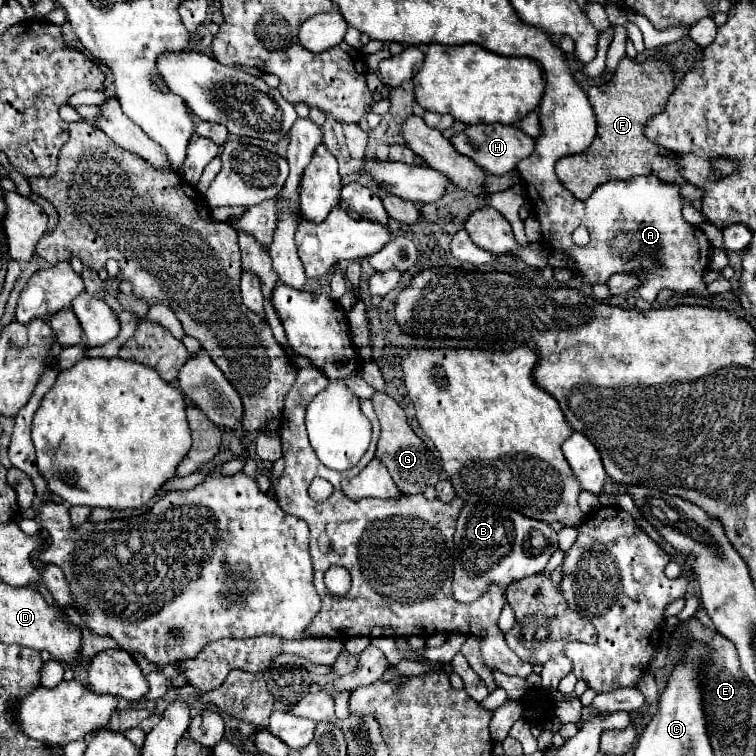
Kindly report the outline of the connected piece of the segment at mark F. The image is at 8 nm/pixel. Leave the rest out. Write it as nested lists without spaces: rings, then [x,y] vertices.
[[[625,55],[617,65],[615,75],[609,79],[609,83],[603,89],[599,87],[587,89],[591,107],[597,115],[597,135],[587,151],[579,155],[563,157],[557,163],[557,175],[561,183],[575,197],[587,199],[597,185],[609,179],[625,179],[625,177],[635,177],[635,175],[657,175],[661,181],[677,183],[681,189],[681,197],[685,201],[699,201],[703,197],[703,189],[691,185],[683,177],[679,159],[675,155],[668,155],[667,150],[653,145],[643,135],[643,125],[647,123],[651,115],[663,109],[673,89],[675,89],[675,71],[671,63],[663,59],[639,63]]]

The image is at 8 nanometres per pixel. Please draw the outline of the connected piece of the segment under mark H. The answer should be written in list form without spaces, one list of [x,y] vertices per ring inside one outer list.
[[[477,123],[477,125],[467,125],[465,131],[453,135],[451,143],[461,155],[471,157],[479,167],[487,169],[489,173],[507,175],[507,173],[511,173],[517,167],[517,163],[521,159],[525,159],[525,157],[529,157],[533,153],[535,139],[525,135],[515,125],[501,125],[501,123],[485,125],[485,123]]]

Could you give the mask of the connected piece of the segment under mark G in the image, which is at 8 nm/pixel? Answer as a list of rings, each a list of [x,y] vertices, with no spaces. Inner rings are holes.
[[[379,391],[371,397],[371,403],[381,423],[381,435],[379,435],[375,457],[379,457],[385,463],[397,489],[405,495],[415,495],[415,493],[421,493],[429,485],[437,485],[439,471],[441,471],[439,457],[413,433],[413,429],[407,423],[405,411],[387,393],[379,393]]]

